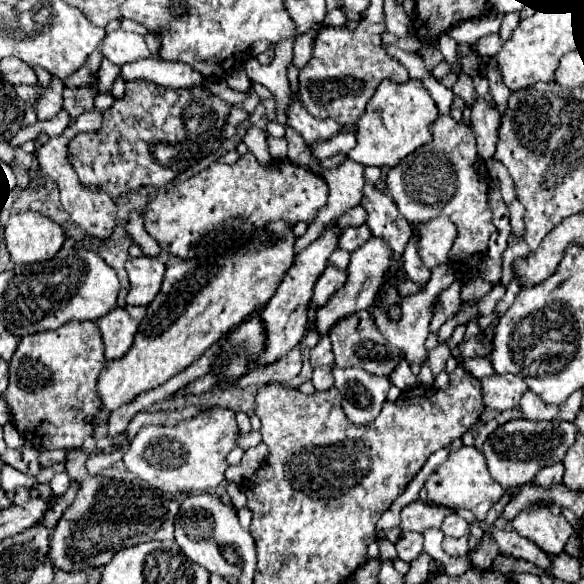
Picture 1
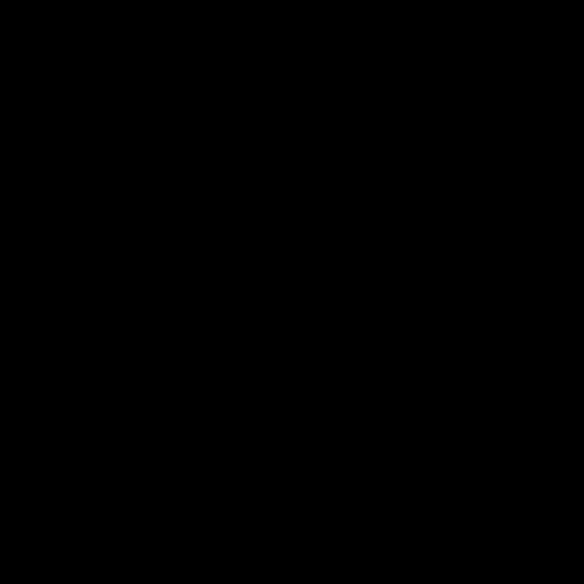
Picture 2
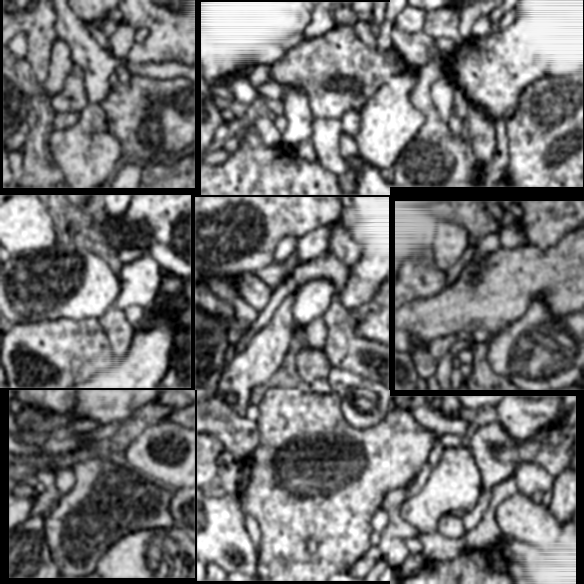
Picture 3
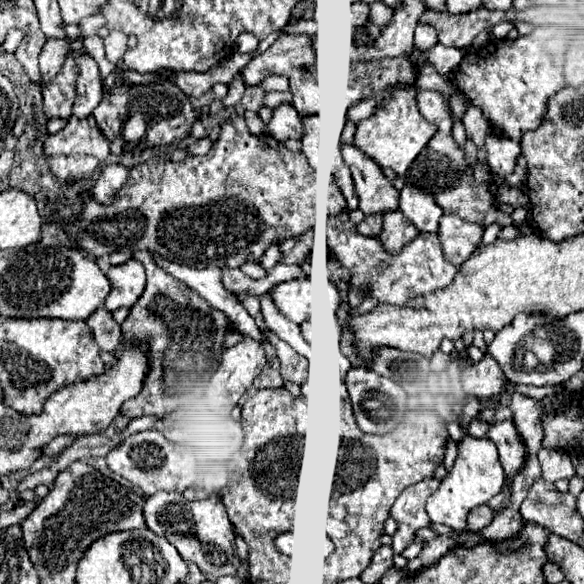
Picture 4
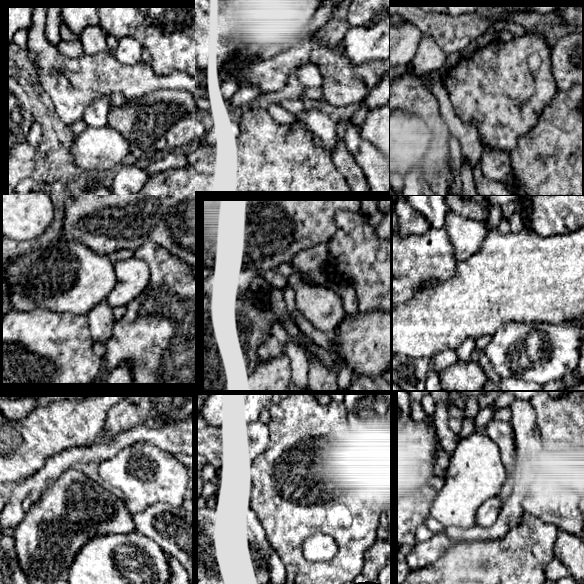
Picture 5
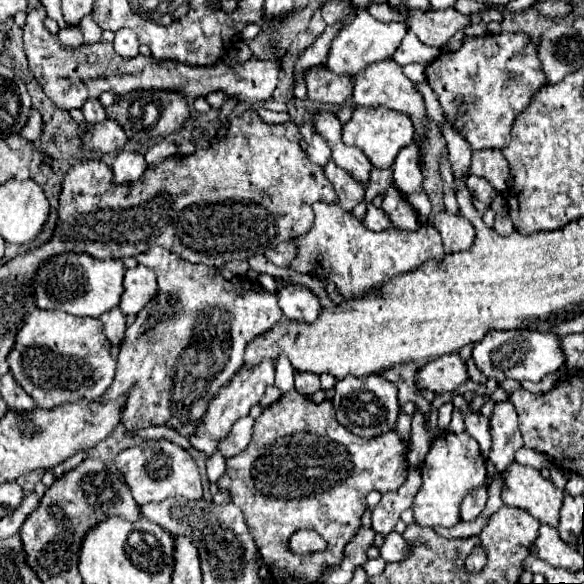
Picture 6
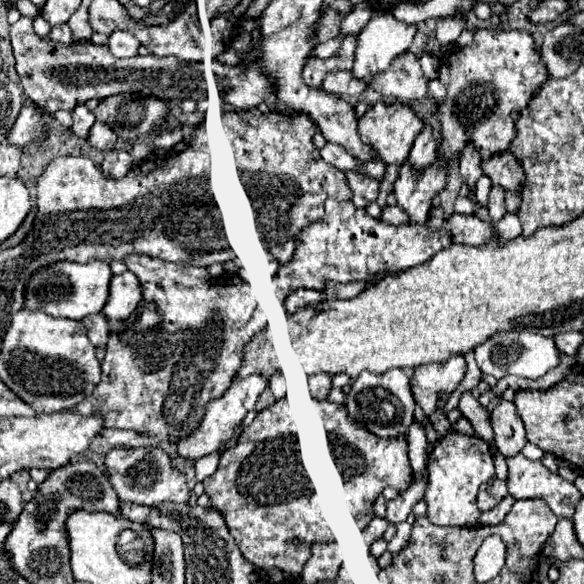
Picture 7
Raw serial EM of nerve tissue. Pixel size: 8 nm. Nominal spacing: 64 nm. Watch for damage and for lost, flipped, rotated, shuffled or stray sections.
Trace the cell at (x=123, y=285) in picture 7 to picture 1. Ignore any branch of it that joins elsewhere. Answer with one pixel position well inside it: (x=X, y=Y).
(x=146, y=274)

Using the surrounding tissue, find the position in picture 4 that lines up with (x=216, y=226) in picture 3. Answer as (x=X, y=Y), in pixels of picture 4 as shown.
(x=202, y=223)

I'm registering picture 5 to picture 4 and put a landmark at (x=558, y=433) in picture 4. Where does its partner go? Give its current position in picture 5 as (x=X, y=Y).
(x=562, y=434)

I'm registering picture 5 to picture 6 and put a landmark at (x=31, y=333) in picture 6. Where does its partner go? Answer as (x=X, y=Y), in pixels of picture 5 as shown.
(x=11, y=328)

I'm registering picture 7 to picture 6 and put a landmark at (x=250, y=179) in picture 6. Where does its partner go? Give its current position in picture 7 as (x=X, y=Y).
(x=262, y=176)

